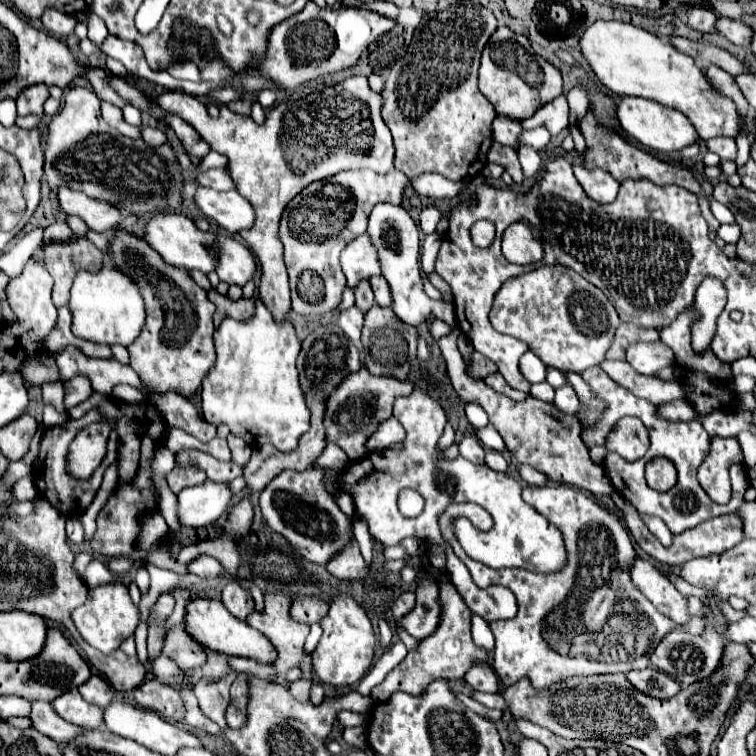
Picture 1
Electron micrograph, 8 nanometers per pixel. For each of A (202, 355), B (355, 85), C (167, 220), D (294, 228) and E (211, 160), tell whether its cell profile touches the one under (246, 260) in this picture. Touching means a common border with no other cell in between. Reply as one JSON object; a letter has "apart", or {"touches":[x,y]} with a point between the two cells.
{"A":"apart","B":{"touches":[248,246]},"C":{"touches":[215,249]},"D":"apart","E":"apart"}

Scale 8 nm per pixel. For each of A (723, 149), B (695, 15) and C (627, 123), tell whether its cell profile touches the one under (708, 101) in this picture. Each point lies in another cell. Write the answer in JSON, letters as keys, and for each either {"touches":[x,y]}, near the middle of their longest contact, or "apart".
{"A":{"touches":[721,135]},"B":"apart","C":{"touches":[666,106]}}

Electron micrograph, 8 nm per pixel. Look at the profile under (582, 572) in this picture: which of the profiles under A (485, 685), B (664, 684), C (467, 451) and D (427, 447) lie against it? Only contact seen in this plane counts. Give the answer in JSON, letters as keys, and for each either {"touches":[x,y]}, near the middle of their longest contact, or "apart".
{"A":{"touches":[495,672]},"B":{"touches":[637,669]},"C":"apart","D":{"touches":[548,522]}}

